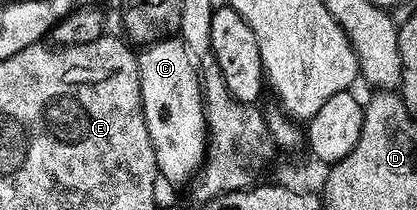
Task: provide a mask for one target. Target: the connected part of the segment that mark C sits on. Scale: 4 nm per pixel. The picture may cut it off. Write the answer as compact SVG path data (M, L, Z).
M178 38L148 44L138 57L145 126L153 142L159 175L171 184L186 185L198 173L207 150L207 119L203 116L197 65Z

